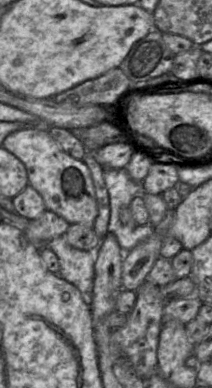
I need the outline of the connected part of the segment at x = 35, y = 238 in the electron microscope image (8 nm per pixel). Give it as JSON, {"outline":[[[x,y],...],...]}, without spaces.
{"outline":[[[46,210],[38,218],[30,220],[24,229],[27,239],[39,249],[45,247],[51,240],[61,237],[70,224],[56,213]]]}

